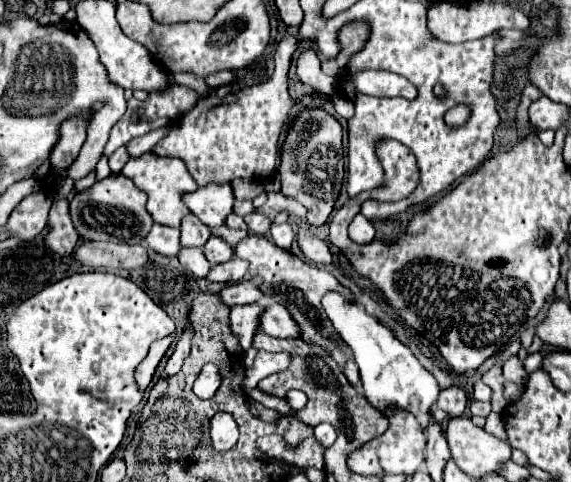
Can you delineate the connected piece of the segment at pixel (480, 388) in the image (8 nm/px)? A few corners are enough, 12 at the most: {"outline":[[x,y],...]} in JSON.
{"outline":[[475,380],[473,398],[491,400],[491,388],[483,380]]}

